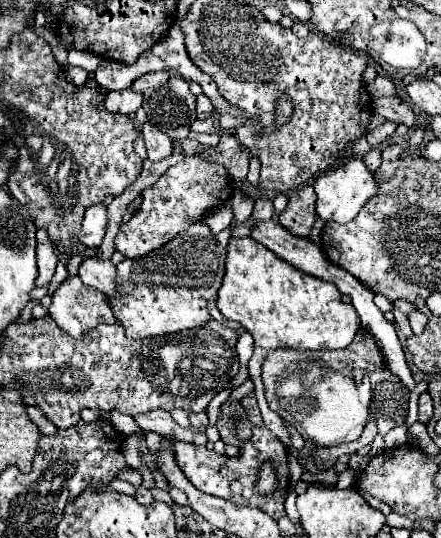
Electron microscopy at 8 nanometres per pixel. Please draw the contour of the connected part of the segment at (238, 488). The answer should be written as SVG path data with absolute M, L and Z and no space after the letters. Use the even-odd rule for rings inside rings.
M248 394L242 398L242 408L248 414L248 420L252 422L252 438L246 440L246 444L240 448L240 454L234 456L232 460L224 454L218 454L214 450L208 450L206 446L194 446L188 442L174 442L176 446L176 462L178 466L184 470L184 474L188 476L188 480L202 492L230 500L234 504L240 506L256 506L260 510L264 510L266 514L270 514L274 520L284 516L284 500L288 496L288 450L284 448L284 444L280 440L276 440L276 436L262 424L262 416L256 404L256 396ZM264 462L270 462L272 468L276 470L276 480L278 480L278 488L272 496L262 496L260 492L256 492L256 480L258 480L258 472L260 466Z

